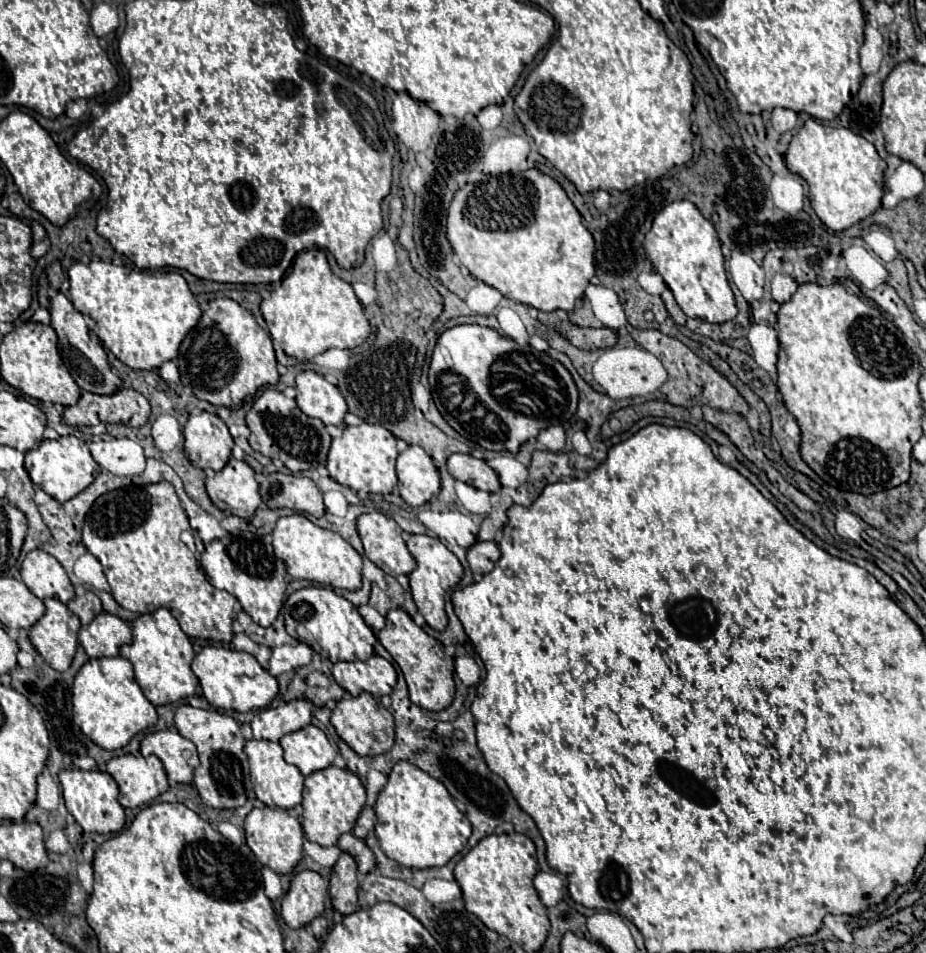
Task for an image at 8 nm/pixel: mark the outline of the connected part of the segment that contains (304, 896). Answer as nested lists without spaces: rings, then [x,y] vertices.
[[[301,871],[293,877],[281,901],[281,917],[289,927],[305,927],[325,913],[327,885],[315,871]]]

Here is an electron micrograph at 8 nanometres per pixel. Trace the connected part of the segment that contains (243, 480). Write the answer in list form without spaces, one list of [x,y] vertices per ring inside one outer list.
[[[229,459],[221,471],[205,477],[205,489],[215,507],[243,519],[249,519],[261,505],[255,471],[245,461]]]

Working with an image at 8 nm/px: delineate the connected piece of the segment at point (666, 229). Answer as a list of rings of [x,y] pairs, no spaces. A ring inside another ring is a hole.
[[[673,201],[671,205],[663,207],[657,213],[657,217],[653,219],[653,227],[645,235],[645,253],[651,260],[654,270],[663,277],[667,287],[673,291],[675,301],[679,303],[679,307],[687,317],[703,319],[707,323],[725,323],[737,315],[735,297],[727,281],[725,259],[721,253],[721,241],[717,237],[717,231],[691,201]]]

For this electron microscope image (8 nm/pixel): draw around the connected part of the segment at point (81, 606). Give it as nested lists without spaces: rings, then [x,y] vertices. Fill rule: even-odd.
[[[85,591],[83,595],[77,595],[75,599],[71,599],[67,603],[67,607],[81,619],[81,625],[89,625],[93,621],[93,617],[97,617],[99,613],[103,613],[101,601],[93,591]]]

